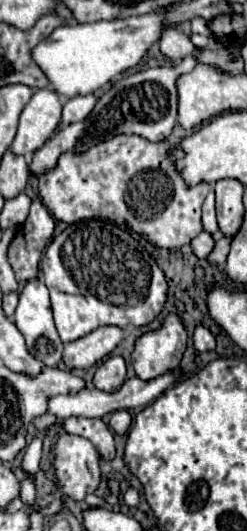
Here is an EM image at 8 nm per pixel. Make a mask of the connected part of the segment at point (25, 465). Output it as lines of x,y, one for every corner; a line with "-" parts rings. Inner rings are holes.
34,437
24,453
24,459
22,459
22,471
28,475
28,477
34,477
36,471
38,471
38,465
40,465
40,457
42,457
42,439
40,437

